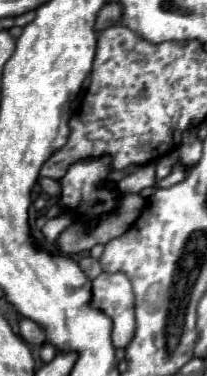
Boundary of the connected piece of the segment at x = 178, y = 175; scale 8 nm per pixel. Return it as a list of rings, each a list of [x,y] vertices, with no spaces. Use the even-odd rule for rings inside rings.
[[[177,163],[177,167],[173,169],[173,173],[169,175],[169,177],[165,177],[165,179],[161,179],[157,183],[158,188],[167,188],[171,187],[171,185],[175,185],[175,183],[179,183],[179,181],[183,181],[187,177],[187,169],[181,165],[181,163]]]

